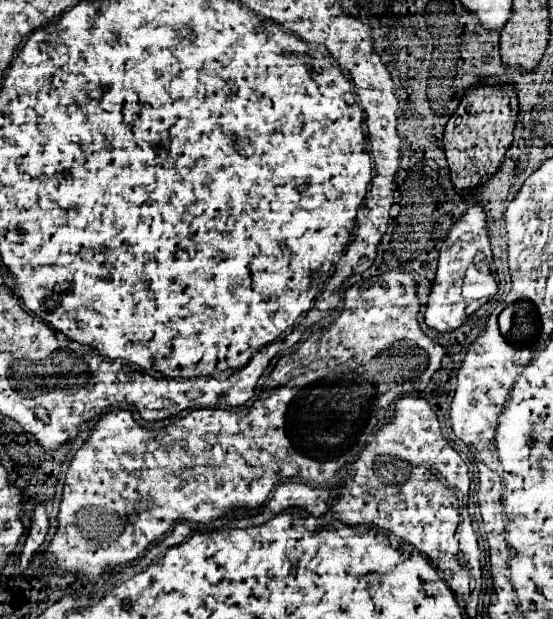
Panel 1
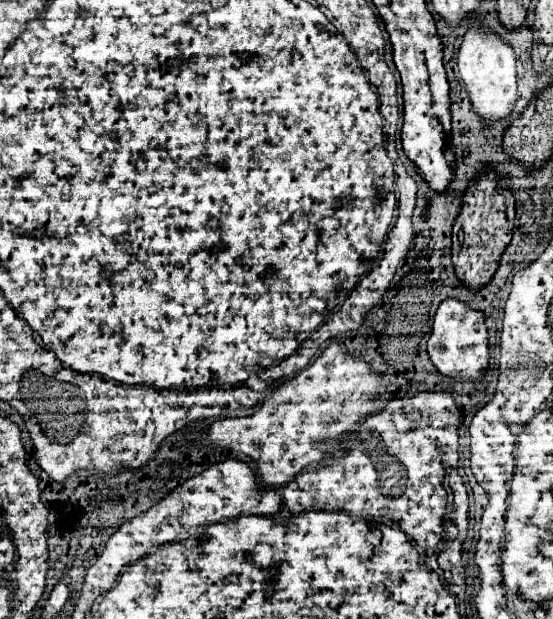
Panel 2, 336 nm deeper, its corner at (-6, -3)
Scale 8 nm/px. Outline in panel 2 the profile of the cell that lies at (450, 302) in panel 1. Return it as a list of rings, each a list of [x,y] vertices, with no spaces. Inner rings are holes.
[[[458,298],[442,300],[428,338],[428,356],[432,364],[446,376],[460,376],[464,380],[480,378],[488,366],[488,330],[484,312],[468,306]]]

